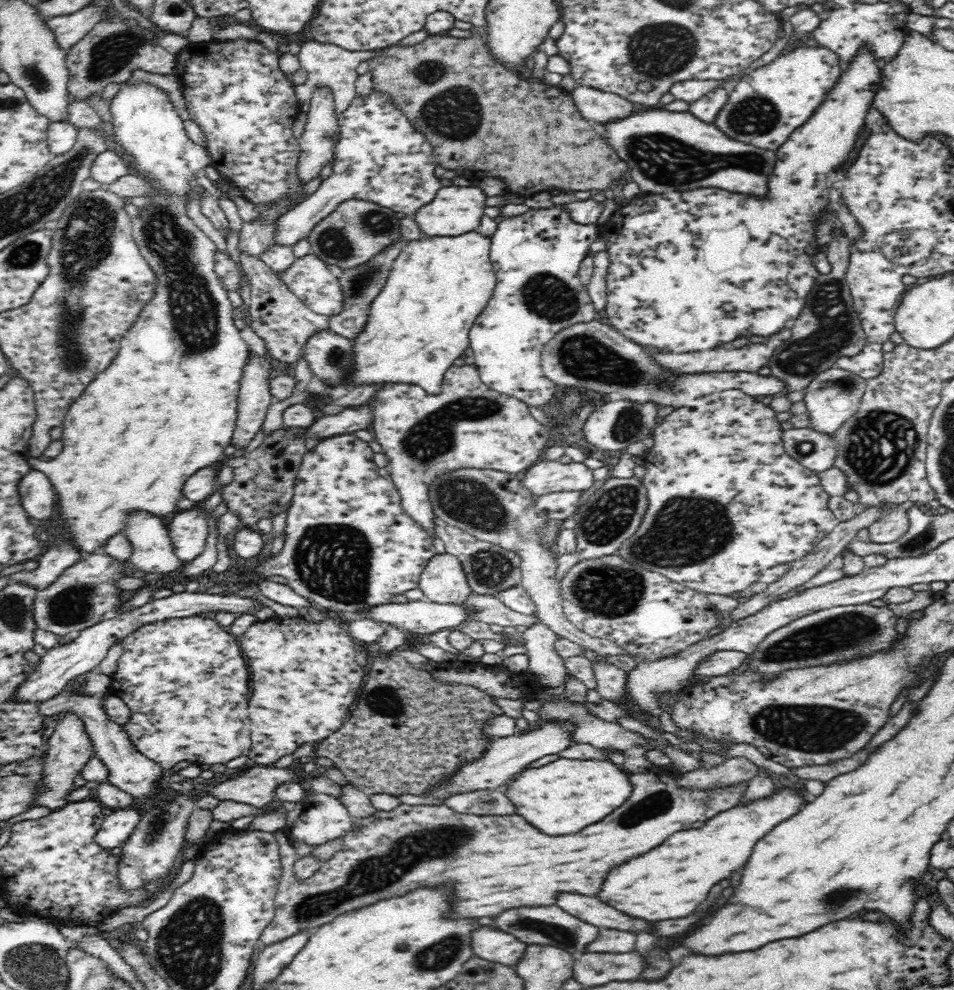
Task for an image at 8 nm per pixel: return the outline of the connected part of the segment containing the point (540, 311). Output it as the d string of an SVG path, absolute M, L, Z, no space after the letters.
M564 206L530 209L520 216L506 217L498 224L498 229L491 237L489 254L497 283L488 306L476 317L469 336L474 365L486 386L519 398L529 406L543 407L554 398L557 384L546 378L541 354L544 346L568 325L578 321L590 322L596 318L591 296L585 285L577 279L582 260L588 255L590 245L597 240L601 231L596 224L574 223L564 211Z

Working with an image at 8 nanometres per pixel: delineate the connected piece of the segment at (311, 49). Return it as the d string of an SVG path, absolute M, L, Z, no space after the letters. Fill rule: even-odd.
M315 40L304 42L297 56L299 57L301 68L304 68L307 72L307 81L304 84L294 86L295 95L301 105L300 110L307 113L312 94L316 92L316 88L324 88L325 86L332 93L336 114L339 115L344 112L357 94L355 82L359 77L357 68L360 62L364 62L364 60L371 59L372 57L376 58L380 52L381 50L352 52L351 50L340 48L340 46L336 46L335 44L326 43L322 45L321 42L316 42Z

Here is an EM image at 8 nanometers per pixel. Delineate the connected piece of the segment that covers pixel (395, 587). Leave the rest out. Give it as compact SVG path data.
M354 433L339 434L330 438L320 440L311 450L307 450L302 457L300 468L297 472L294 484L294 494L287 509L285 541L281 552L278 555L271 555L270 558L262 560L262 564L253 568L256 575L267 579L270 576L283 576L287 580L287 585L293 588L300 596L308 598L309 602L320 610L335 615L352 616L354 612L360 610L370 610L372 606L382 606L382 604L392 604L390 598L404 594L406 590L418 588L422 572L427 567L428 561L437 553L430 538L430 533L422 526L418 525L400 505L400 496L394 482L387 477L378 474L378 466L374 462L374 451L368 442L356 437Z

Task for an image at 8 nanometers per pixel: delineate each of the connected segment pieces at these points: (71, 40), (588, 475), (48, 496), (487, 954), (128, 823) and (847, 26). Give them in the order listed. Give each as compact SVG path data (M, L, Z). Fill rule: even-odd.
M92 2L72 14L50 17L46 20L46 25L52 29L58 45L68 50L82 40L101 20L102 8Z
M542 459L522 473L526 489L539 497L562 491L582 491L594 484L592 470L582 462L564 464L559 461Z
M32 469L18 484L22 506L30 517L46 520L54 514L56 494L50 480L42 471Z
M482 926L472 934L475 957L514 967L525 953L527 945L514 935L500 932L494 926Z
M136 807L118 808L112 810L112 813L104 818L94 840L98 846L111 850L128 840L140 823L142 814L138 813Z
M877 2L873 4L854 3L851 7L832 9L828 18L821 20L818 28L813 30L813 36L820 46L833 50L839 59L850 64L858 49L862 45L868 45L876 60L886 57L894 57L904 44L905 36L909 29L905 25L909 8L901 2Z

